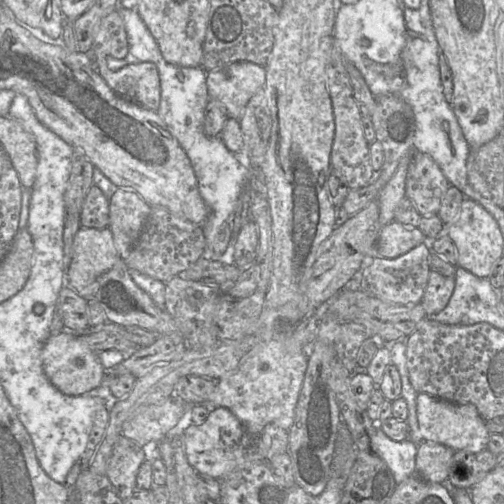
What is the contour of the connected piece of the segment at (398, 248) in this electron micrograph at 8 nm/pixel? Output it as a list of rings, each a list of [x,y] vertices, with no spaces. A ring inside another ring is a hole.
[[[392,221],[382,226],[375,250],[380,257],[396,258],[423,242],[428,240],[418,227],[405,227]]]

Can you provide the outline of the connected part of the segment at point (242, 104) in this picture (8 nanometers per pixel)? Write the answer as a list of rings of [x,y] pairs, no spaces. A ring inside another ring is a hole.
[[[236,62],[206,73],[209,98],[221,102],[228,116],[237,120],[240,119],[251,97],[264,88],[265,82],[265,67],[250,62]]]

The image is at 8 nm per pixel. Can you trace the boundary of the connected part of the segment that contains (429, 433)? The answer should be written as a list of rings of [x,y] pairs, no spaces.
[[[427,393],[417,394],[417,418],[423,441],[446,445],[453,450],[480,452],[488,449],[490,432],[474,404],[456,404]]]

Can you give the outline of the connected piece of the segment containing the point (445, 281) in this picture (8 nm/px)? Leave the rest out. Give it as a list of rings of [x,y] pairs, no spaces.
[[[430,271],[428,284],[421,301],[427,316],[437,314],[447,306],[455,283],[455,277],[445,277],[436,271]]]

